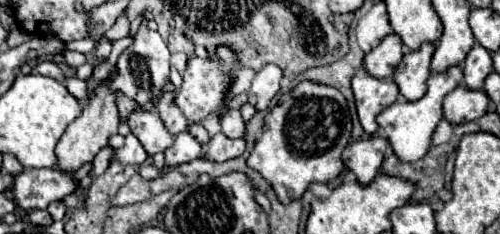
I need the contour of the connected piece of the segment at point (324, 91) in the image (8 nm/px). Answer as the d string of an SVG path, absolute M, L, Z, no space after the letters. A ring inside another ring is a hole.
M303 81L285 93L279 105L267 113L263 135L255 141L247 165L267 179L281 203L301 199L311 183L329 183L343 171L341 151L351 141L351 117L347 101L327 85Z

